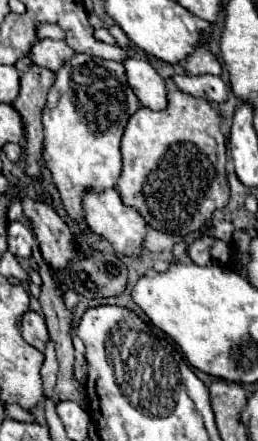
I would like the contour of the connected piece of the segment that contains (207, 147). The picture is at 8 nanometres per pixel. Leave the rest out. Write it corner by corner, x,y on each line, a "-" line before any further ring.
169,92
169,104
161,112
139,108
127,122
121,140
123,172
117,190
129,206
135,206
147,224
157,230
169,230
173,236
187,236
197,232
205,220
229,202
229,184
225,176
227,148
221,132
221,114
205,98
195,98
187,92

